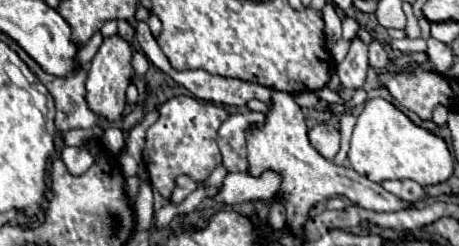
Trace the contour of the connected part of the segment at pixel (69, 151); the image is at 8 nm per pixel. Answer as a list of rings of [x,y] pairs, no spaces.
[[[64,146],[62,160],[64,160],[66,168],[70,170],[70,174],[80,176],[80,174],[84,174],[94,164],[94,154],[86,146],[82,146],[82,148]]]

